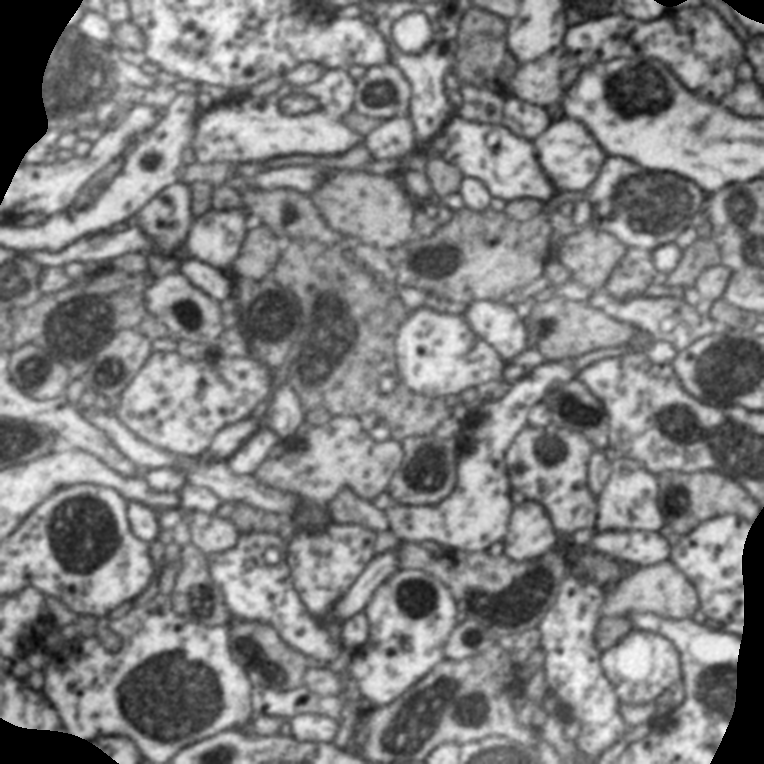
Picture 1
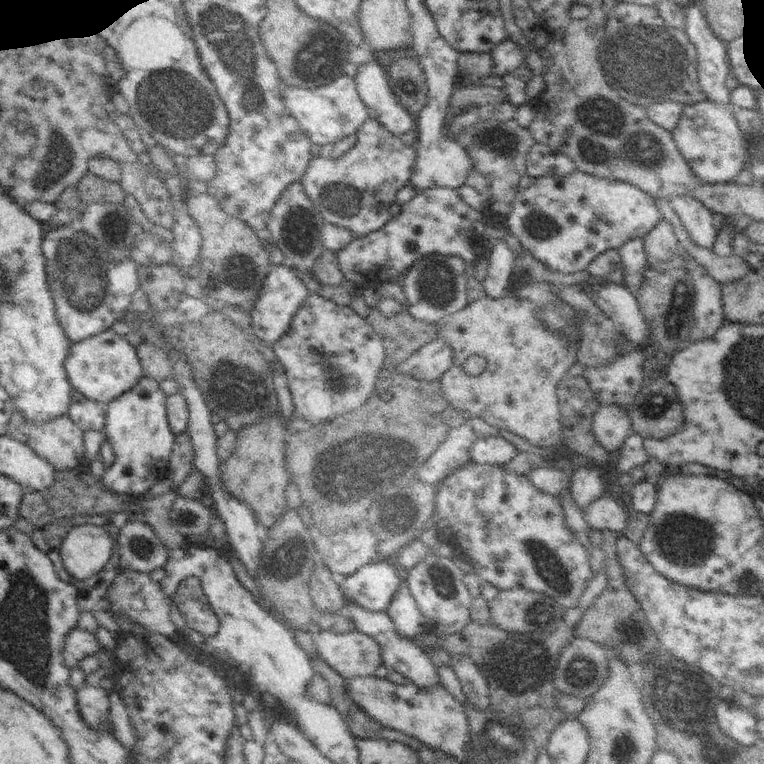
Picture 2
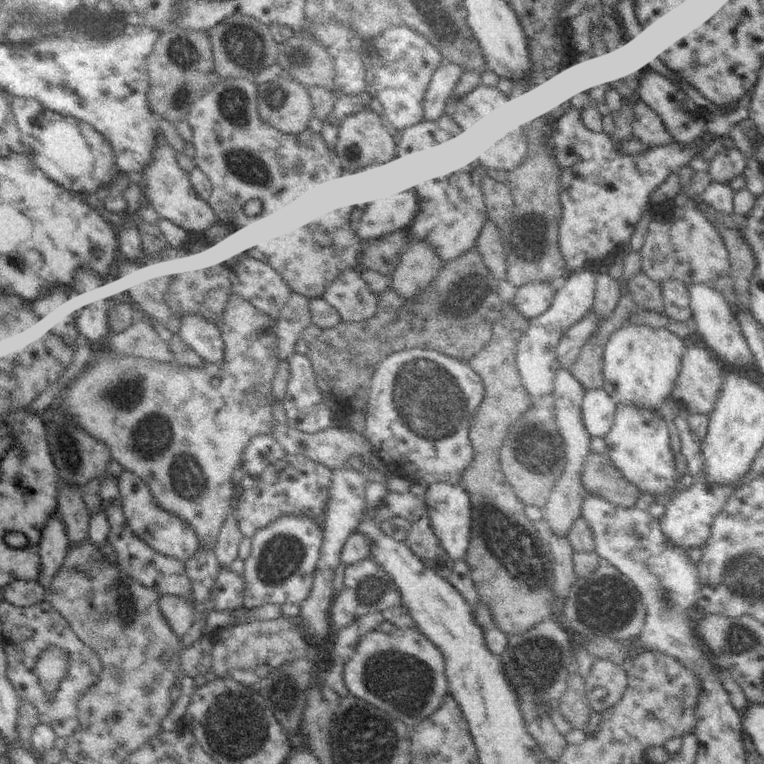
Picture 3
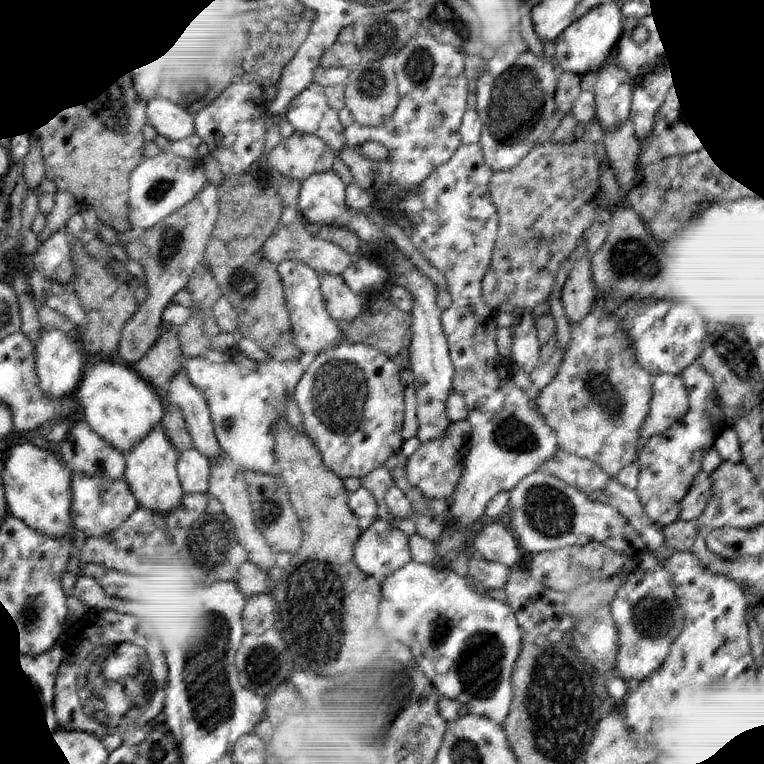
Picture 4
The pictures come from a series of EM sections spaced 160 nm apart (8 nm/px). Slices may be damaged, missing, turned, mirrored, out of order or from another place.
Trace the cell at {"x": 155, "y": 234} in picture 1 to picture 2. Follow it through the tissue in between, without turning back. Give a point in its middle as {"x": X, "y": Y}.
{"x": 353, "y": 654}

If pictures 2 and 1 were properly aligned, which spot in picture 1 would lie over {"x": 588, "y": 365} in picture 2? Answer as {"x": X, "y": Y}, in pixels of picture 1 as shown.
{"x": 279, "y": 561}

